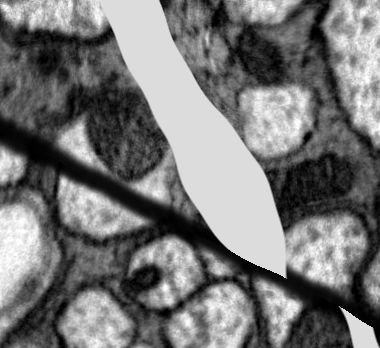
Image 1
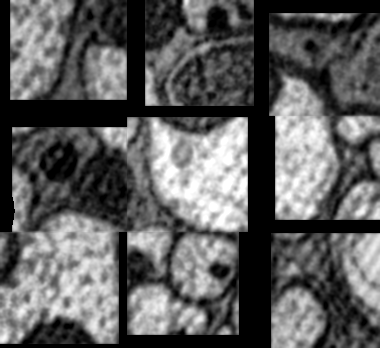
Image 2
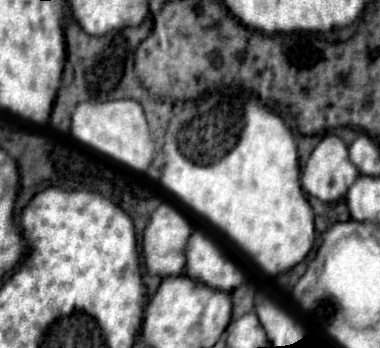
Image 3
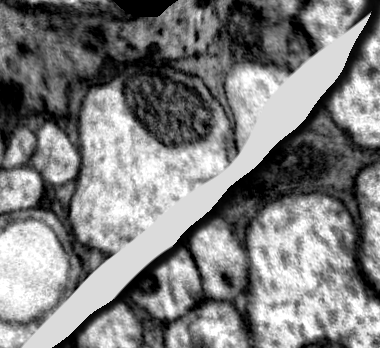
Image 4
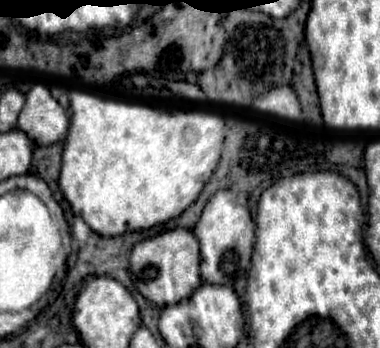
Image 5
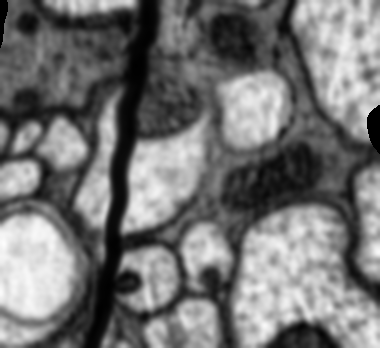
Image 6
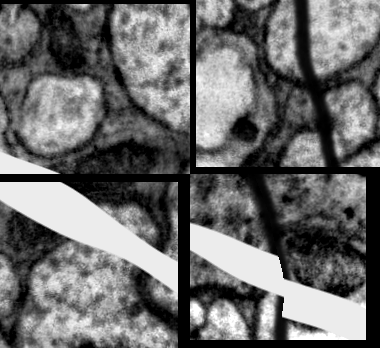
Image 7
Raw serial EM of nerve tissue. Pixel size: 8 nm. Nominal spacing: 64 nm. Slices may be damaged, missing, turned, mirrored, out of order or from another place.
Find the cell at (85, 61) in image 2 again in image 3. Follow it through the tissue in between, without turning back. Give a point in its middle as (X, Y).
(113, 142)

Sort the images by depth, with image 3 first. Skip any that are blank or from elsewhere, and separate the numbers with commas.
3, 7, 1, 4, 6, 5, 2

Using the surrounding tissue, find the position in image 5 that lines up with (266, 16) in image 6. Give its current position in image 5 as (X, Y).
(287, 28)

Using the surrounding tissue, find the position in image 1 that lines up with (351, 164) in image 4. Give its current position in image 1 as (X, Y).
(371, 174)

